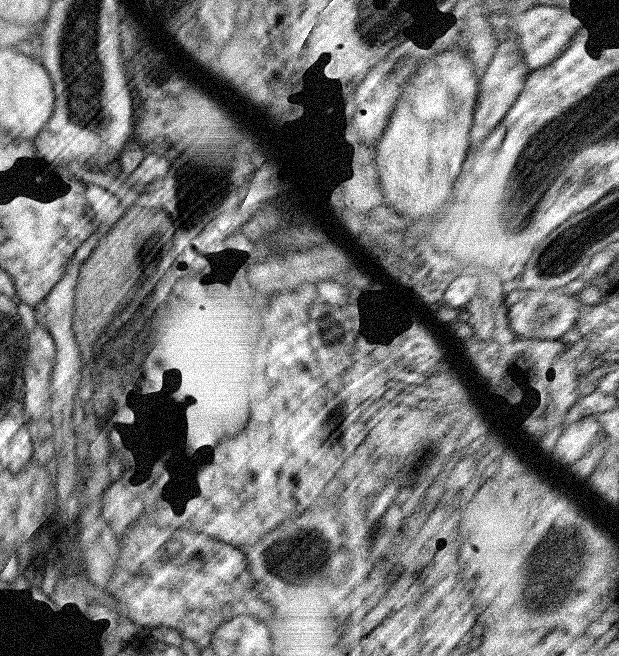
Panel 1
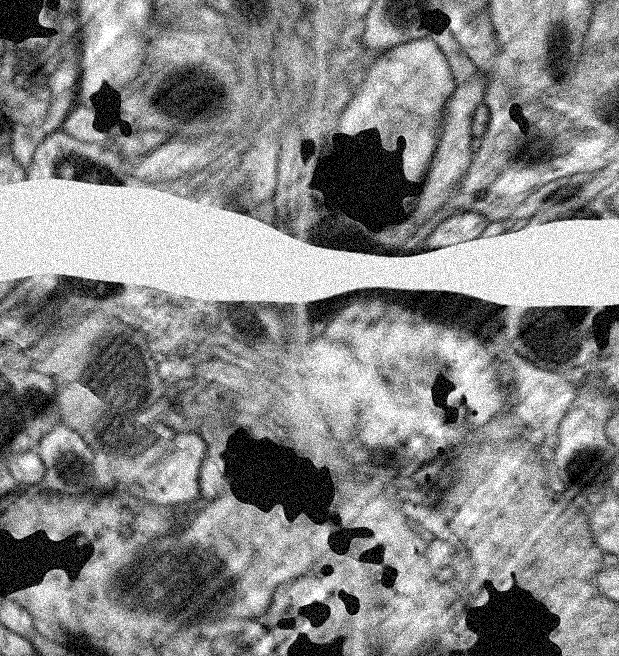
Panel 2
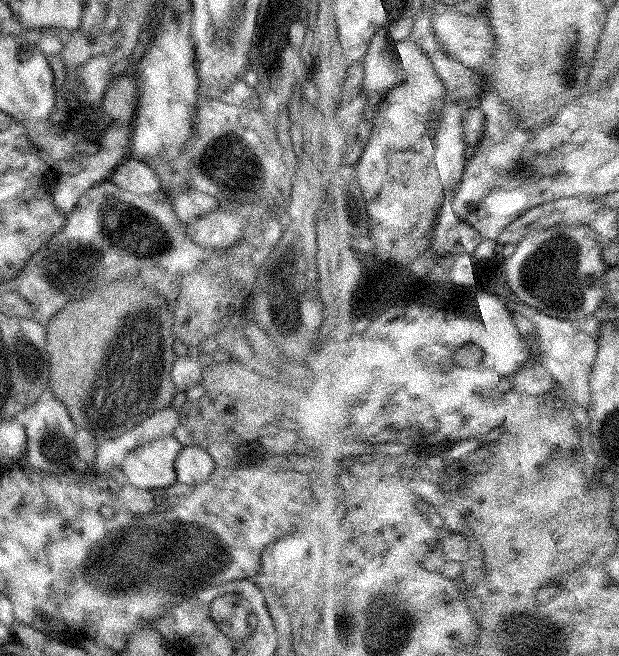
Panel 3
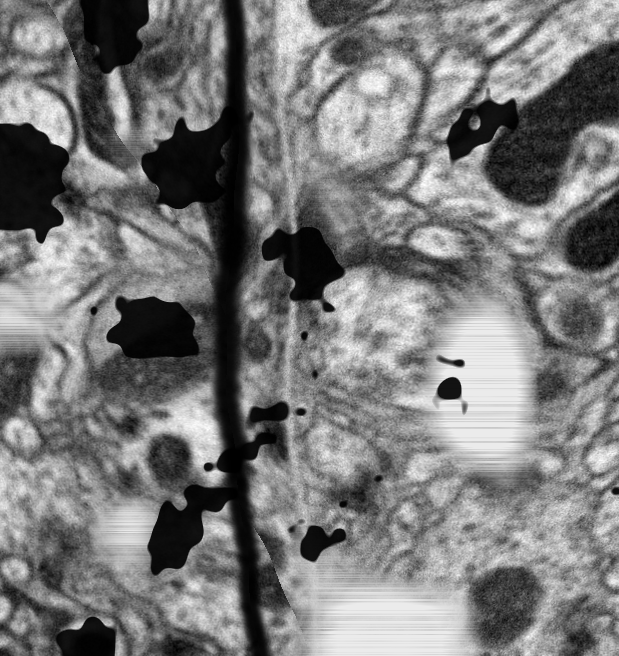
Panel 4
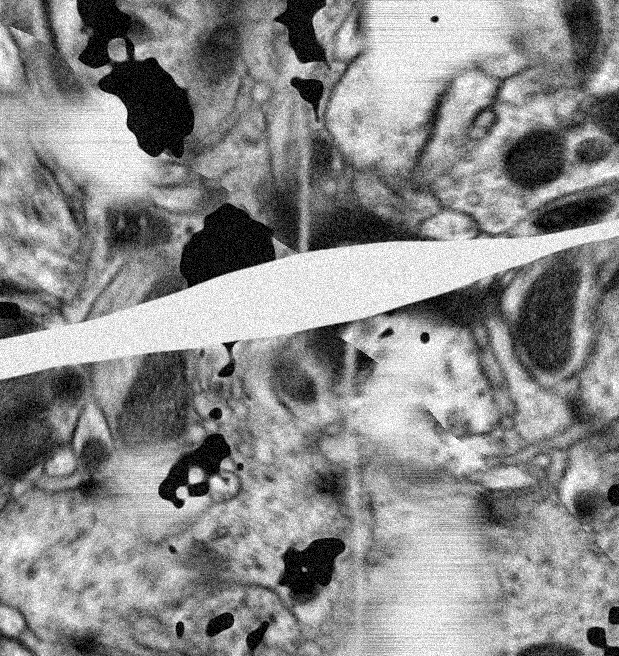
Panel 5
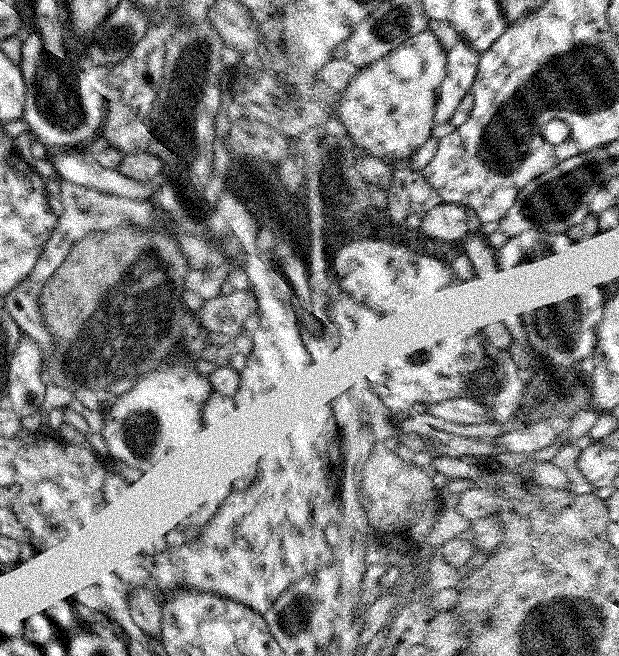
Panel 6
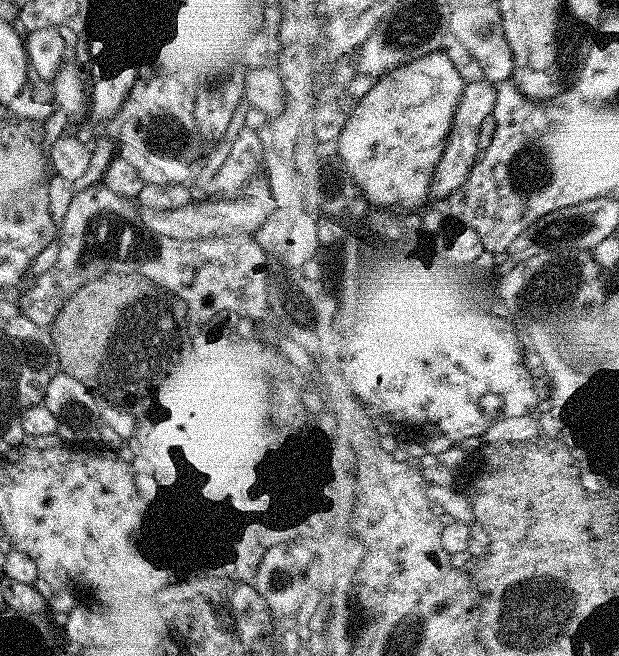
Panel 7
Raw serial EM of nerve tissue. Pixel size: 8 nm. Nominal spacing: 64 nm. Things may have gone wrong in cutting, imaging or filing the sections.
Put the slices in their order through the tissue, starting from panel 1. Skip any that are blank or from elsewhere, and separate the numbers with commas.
1, 4, 6, 5, 7, 2, 3

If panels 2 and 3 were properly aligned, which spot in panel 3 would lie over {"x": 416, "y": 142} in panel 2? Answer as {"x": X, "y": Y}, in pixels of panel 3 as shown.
{"x": 427, "y": 179}

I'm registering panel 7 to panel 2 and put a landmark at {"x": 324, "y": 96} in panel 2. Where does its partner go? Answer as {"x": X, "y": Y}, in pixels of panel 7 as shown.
{"x": 315, "y": 125}

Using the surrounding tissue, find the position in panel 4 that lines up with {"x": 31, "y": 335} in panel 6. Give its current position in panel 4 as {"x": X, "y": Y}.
{"x": 65, "y": 352}

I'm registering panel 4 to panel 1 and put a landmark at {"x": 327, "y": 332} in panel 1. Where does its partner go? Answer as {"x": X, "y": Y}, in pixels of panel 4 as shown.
{"x": 253, "y": 350}

